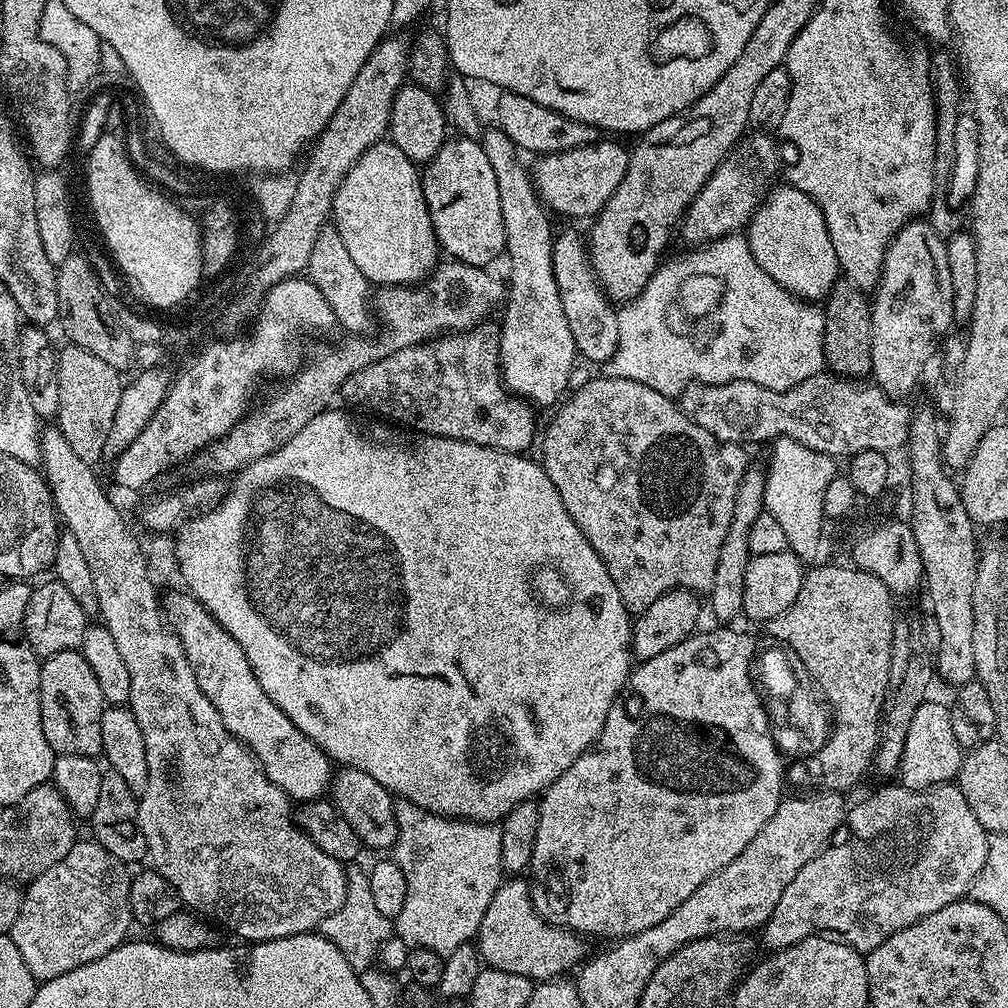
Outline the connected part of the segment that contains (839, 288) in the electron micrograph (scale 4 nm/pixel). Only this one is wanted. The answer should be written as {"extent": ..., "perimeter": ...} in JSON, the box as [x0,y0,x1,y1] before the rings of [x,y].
{"extent":[822,278,872,381],"perimeter":[[[847,278],[837,279],[823,301],[822,311],[827,371],[849,380],[863,381],[872,371],[872,305],[869,293]]]}

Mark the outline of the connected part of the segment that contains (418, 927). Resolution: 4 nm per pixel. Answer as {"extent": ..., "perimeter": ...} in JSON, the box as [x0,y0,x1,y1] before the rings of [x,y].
{"extent":[394,799,505,958],"perimeter":[[[397,799],[395,805],[400,833],[396,839],[394,859],[402,874],[406,874],[406,903],[402,906],[402,914],[398,914],[394,921],[395,935],[400,936],[409,948],[434,950],[446,958],[479,933],[486,906],[490,906],[494,894],[505,879],[500,824],[440,816],[419,808],[409,800]]]}

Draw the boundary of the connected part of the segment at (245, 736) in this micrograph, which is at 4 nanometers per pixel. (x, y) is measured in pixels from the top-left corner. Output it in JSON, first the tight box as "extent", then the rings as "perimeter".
{"extent":[162,590,334,802],"perimeter":[[[187,590],[163,593],[162,611],[166,623],[182,642],[186,658],[192,663],[198,686],[218,710],[226,730],[256,755],[266,778],[296,802],[319,800],[329,791],[334,775],[333,761],[262,690],[242,646],[211,616]]]}

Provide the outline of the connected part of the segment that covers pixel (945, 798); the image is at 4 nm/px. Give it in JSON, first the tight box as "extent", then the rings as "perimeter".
{"extent":[762,782,990,954],"perimeter":[[[899,782],[892,783],[889,788],[880,788],[873,796],[858,801],[853,808],[851,805],[846,812],[848,840],[842,841],[841,844],[836,844],[837,842],[829,843],[823,852],[819,852],[813,860],[806,862],[806,866],[802,866],[802,870],[798,870],[798,874],[794,874],[794,882],[790,882],[790,886],[786,886],[786,890],[782,890],[782,898],[778,898],[778,906],[774,906],[774,914],[770,914],[768,921],[762,925],[764,944],[768,947],[768,950],[789,948],[811,936],[831,934],[843,943],[849,944],[857,952],[867,954],[878,946],[882,946],[882,942],[886,942],[886,938],[890,938],[890,934],[894,934],[898,930],[926,918],[926,914],[934,914],[934,910],[942,910],[942,906],[961,899],[971,889],[972,883],[976,880],[976,875],[980,873],[986,862],[990,836],[980,825],[978,818],[974,818],[974,810],[970,810],[960,787],[949,782],[939,784],[933,788],[926,788],[923,792],[915,792],[905,788]]]}

